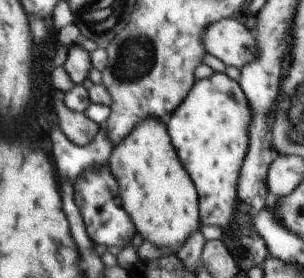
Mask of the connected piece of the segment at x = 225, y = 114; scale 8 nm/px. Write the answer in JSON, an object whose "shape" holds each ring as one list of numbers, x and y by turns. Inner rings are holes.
{"shape":[[213,72,211,76,195,82,190,95,166,120,183,165,187,165,192,180,199,185,202,225,221,227,222,241,235,261,242,256,239,243,233,235,236,183,247,151,247,128,251,117,253,113,249,102,238,82,225,72]]}

